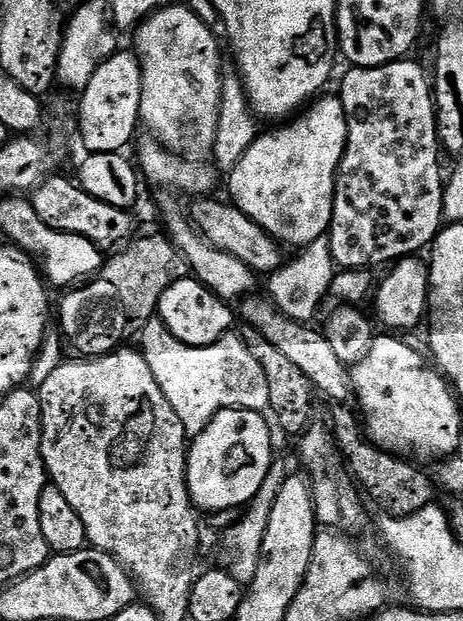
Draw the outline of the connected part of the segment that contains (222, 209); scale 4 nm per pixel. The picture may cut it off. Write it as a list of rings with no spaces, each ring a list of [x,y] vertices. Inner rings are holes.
[[[214,198],[195,199],[191,203],[194,205],[191,206],[190,213],[188,213],[191,225],[203,240],[222,252],[232,254],[232,258],[244,262],[244,266],[251,268],[255,274],[262,274],[262,272],[269,274],[282,267],[284,263],[283,245],[279,244],[274,237],[269,236],[259,224],[252,222],[252,218],[248,218],[248,214],[235,208],[233,203],[221,204],[218,200],[210,199]]]

